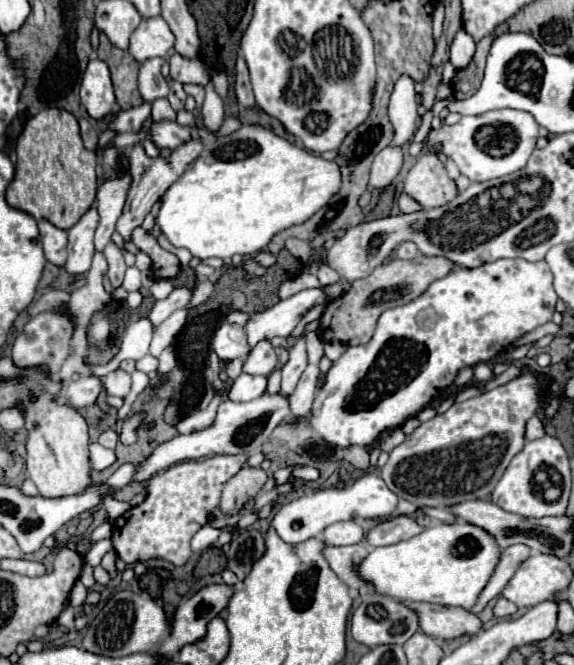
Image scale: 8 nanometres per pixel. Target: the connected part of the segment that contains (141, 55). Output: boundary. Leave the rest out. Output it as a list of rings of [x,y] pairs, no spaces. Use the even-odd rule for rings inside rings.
[[[157,16],[157,18],[143,20],[137,26],[137,30],[131,36],[129,52],[139,62],[145,62],[147,58],[155,58],[155,56],[165,58],[167,52],[173,48],[173,44],[175,44],[175,36],[171,28],[161,16]]]

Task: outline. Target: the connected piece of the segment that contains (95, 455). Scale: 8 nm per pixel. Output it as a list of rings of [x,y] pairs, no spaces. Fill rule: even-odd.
[[[91,444],[91,464],[93,464],[95,470],[101,470],[101,468],[109,466],[111,462],[115,462],[115,456],[113,454],[109,456],[107,450],[103,450],[103,448],[99,450],[95,444]]]

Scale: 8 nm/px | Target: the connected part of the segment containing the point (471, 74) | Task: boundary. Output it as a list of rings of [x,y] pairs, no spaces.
[[[485,36],[477,44],[477,52],[475,52],[471,64],[467,68],[463,68],[463,70],[457,70],[457,74],[453,78],[453,88],[457,90],[455,92],[457,98],[467,98],[479,88],[481,78],[483,78],[483,70],[485,70],[485,58],[487,58],[489,46],[491,46],[491,36]]]

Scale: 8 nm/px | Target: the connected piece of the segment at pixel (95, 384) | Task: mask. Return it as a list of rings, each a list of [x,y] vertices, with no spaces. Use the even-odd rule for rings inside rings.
[[[81,376],[73,382],[69,382],[63,390],[63,400],[73,406],[73,408],[85,408],[85,406],[93,406],[99,392],[103,390],[101,380],[95,376]]]

